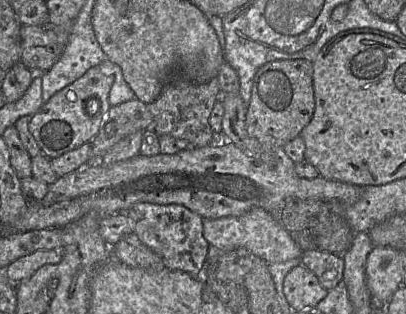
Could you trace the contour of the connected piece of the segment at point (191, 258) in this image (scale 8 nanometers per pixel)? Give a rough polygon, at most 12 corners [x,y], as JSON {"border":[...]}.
{"border":[[133,204],[134,232],[166,268],[199,278],[203,217],[181,204]]}

